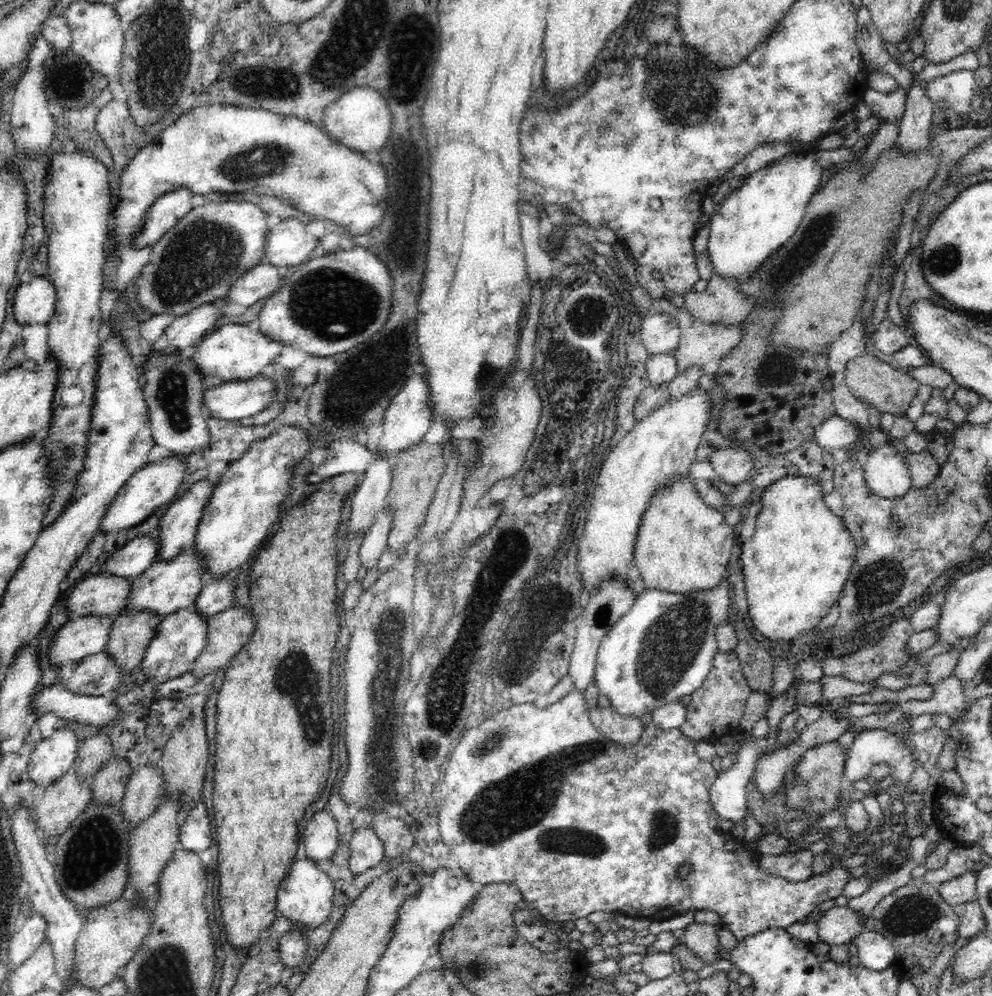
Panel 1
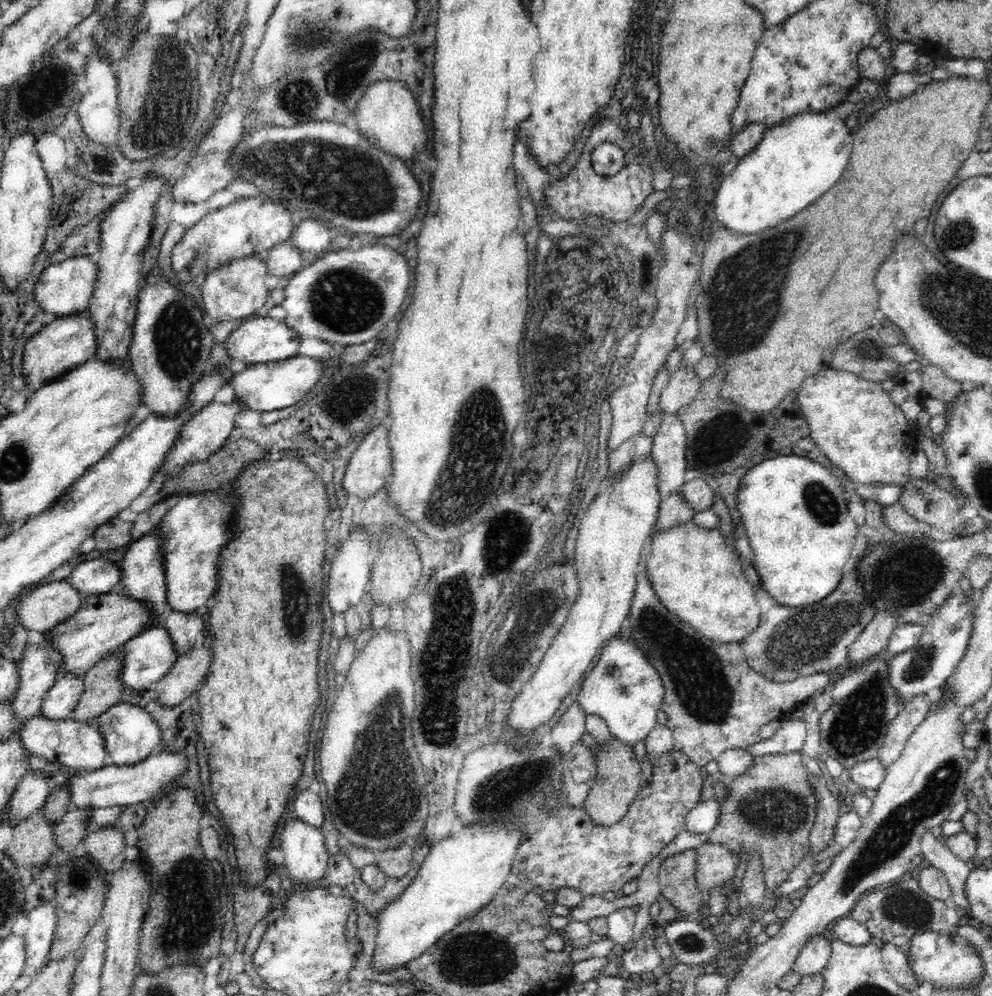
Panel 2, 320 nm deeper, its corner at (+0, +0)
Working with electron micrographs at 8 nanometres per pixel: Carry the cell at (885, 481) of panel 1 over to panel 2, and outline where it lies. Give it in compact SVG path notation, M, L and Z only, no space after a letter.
M830 368L806 377L797 394L807 418L808 437L812 438L831 464L840 469L854 484L901 486L911 477L910 456L918 451L916 438L920 432L915 428L916 424L906 418L900 405L892 401L890 393L884 391L881 382Z

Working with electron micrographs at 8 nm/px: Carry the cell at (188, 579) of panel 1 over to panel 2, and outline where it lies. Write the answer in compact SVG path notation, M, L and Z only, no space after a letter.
M118 584L104 594L83 595L80 608L70 618L66 618L56 628L44 632L43 635L44 639L50 638L62 657L59 676L82 676L110 652L116 651L117 648L123 649L132 638L150 628L155 618L154 607L150 605L150 601L131 598Z

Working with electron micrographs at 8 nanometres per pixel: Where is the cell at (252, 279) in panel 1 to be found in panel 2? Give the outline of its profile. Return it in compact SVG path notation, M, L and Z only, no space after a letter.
M284 241L266 251L266 269L271 276L279 278L296 274L302 266L301 253L290 241Z

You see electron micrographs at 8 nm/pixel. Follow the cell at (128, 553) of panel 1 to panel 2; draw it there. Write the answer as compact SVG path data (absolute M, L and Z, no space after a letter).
M108 559L83 561L71 572L68 582L83 595L110 592L122 580L122 567Z

